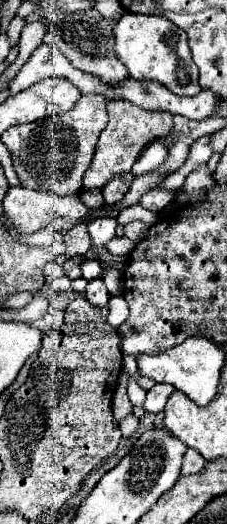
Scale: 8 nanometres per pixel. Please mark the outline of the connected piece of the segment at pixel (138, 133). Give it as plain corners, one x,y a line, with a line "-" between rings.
109,101
107,111
109,111
109,123
101,131
97,147
95,147
93,161
83,175
85,189
95,189
95,187
101,189
115,175
131,171
131,167
139,159
141,151
145,151
145,147
149,143
165,137
173,125
173,115
163,113
163,111
145,111
145,109
141,109
129,101

